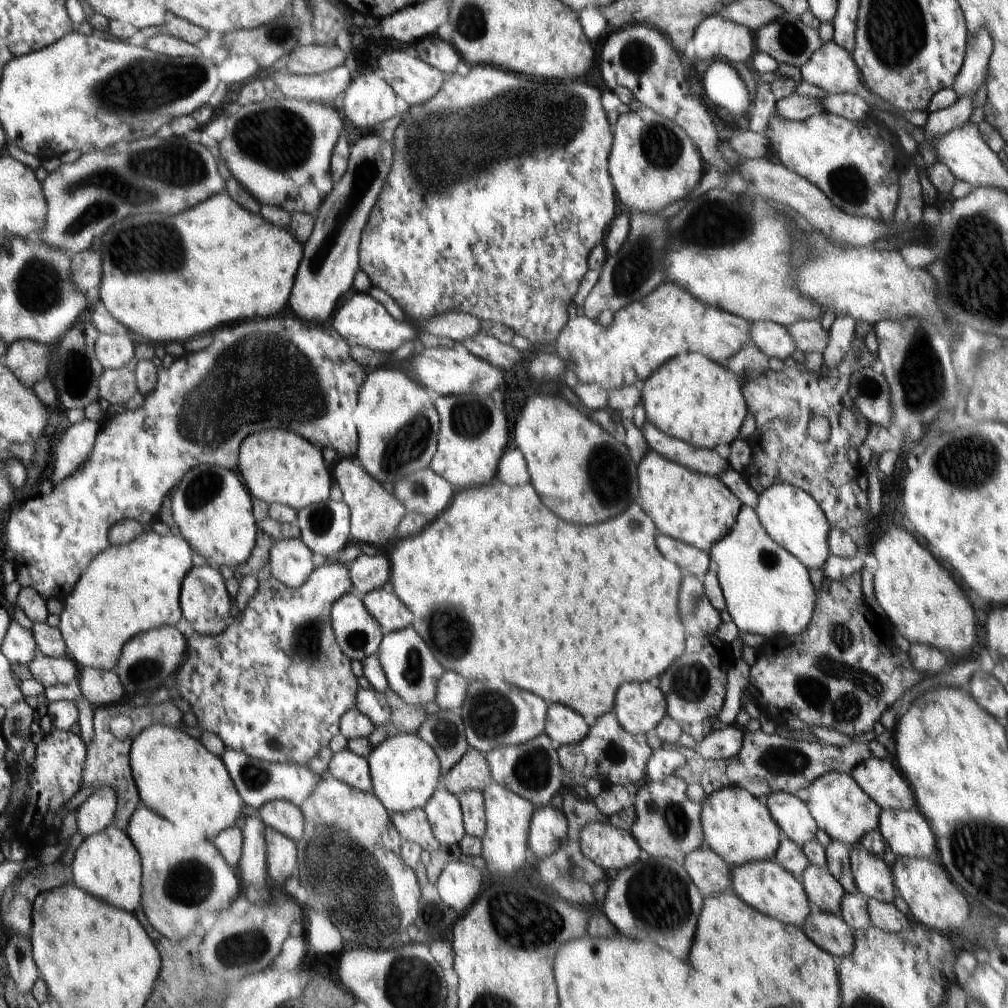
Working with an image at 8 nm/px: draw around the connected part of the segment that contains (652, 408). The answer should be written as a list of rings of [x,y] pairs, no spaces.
[[[683,352],[667,360],[661,367],[658,367],[658,372],[652,372],[652,376],[642,384],[641,415],[645,423],[654,425],[669,437],[680,439],[696,448],[714,450],[718,444],[730,445],[739,436],[742,422],[748,414],[742,386],[733,372],[726,368],[726,364],[714,362],[698,352],[696,354]]]

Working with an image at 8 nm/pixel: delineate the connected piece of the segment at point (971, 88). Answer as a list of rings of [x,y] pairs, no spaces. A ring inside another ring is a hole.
[[[982,28],[982,32],[974,32],[974,36],[967,38],[964,61],[953,87],[957,96],[975,94],[985,82],[992,50],[992,40],[988,34]]]

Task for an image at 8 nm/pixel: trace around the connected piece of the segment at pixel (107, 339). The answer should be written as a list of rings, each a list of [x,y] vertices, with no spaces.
[[[99,334],[96,340],[97,359],[104,369],[119,369],[130,362],[135,347],[127,336]]]

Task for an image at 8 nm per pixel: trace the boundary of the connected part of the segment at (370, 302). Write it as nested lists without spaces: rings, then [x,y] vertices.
[[[357,292],[348,302],[344,302],[342,307],[335,311],[331,324],[349,343],[350,349],[362,347],[381,353],[392,353],[402,342],[414,338],[412,326],[406,322],[396,322],[386,308],[370,297],[368,292]]]

